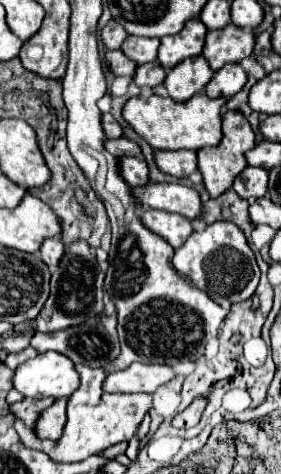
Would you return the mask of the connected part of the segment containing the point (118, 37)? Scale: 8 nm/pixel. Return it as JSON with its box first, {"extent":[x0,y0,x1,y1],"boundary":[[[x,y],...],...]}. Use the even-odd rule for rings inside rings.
{"extent":[100,19,128,49],"boundary":[[[114,19],[100,31],[100,39],[106,45],[106,49],[120,49],[120,45],[124,43],[126,37],[128,37],[128,33]]]}

